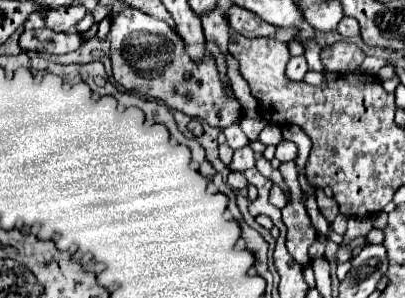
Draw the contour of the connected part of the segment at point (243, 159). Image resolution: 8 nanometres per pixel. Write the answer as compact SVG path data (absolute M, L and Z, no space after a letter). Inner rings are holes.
M247 145L247 147L235 151L229 169L231 169L231 171L247 171L247 169L251 169L253 165L255 165L255 157L253 157L251 147Z

